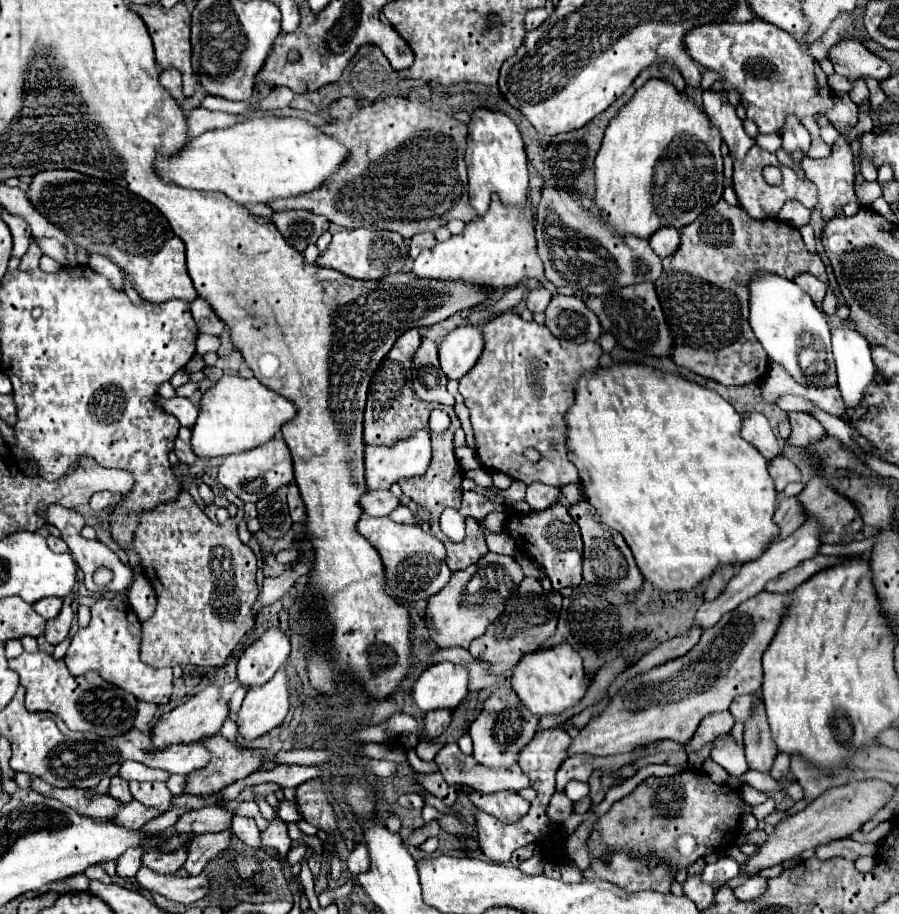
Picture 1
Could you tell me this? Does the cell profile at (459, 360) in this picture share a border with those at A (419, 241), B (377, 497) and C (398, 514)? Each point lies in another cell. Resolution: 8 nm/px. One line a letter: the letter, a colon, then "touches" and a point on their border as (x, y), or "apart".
A: apart
B: apart
C: apart

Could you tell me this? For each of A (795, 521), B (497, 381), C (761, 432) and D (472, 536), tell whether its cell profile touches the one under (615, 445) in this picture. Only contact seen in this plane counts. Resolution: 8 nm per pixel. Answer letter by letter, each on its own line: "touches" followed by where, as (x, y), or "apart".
A: touches (772, 519)
B: touches (565, 423)
C: touches (748, 441)
D: apart

